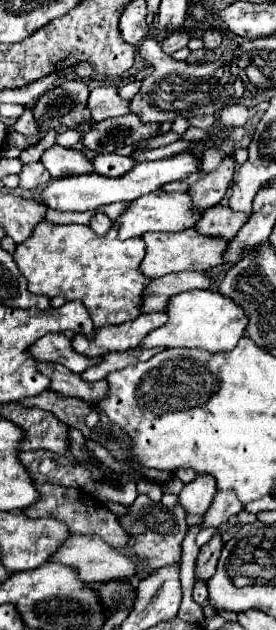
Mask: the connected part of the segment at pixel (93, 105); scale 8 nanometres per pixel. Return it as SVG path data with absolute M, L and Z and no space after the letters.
M99 86L95 90L91 90L89 100L87 100L87 110L91 112L91 118L95 122L101 122L105 118L115 118L115 116L123 116L127 114L125 108L129 108L129 100L121 100L117 96L115 88L107 88L107 86Z

